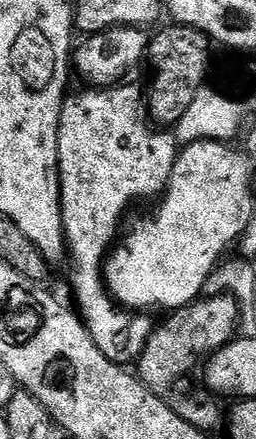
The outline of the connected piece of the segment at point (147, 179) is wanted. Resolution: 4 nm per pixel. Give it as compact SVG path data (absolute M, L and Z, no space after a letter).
M131 83L110 87L87 87L84 93L68 96L59 120L57 155L59 156L59 206L63 212L63 227L67 238L69 262L75 268L71 281L75 284L75 301L84 325L91 332L93 343L111 361L127 367L138 362L143 348L153 336L153 324L146 312L128 311L113 300L105 280L105 262L112 252L111 240L119 233L119 220L138 197L155 197L167 192L171 172L179 157L174 132L160 131L149 120L144 90Z

